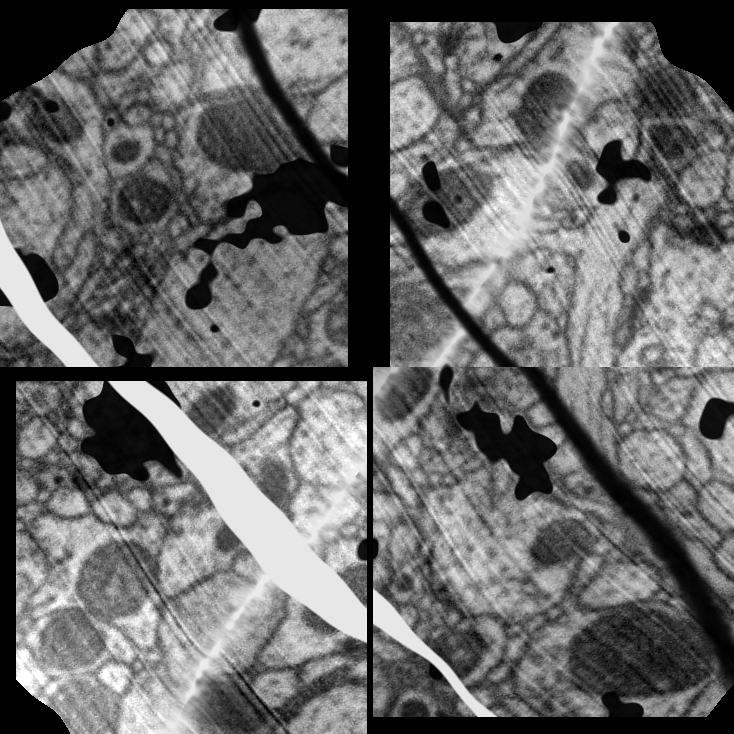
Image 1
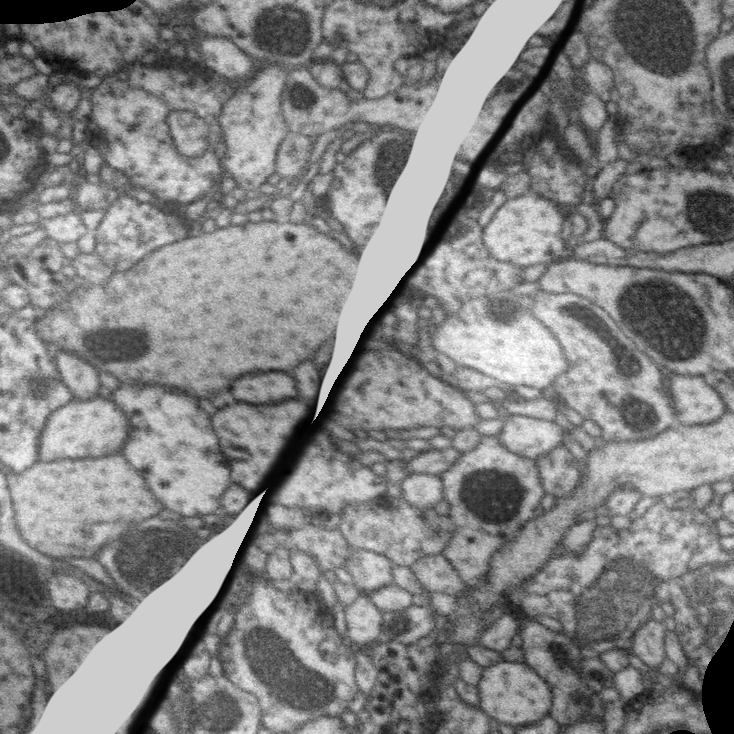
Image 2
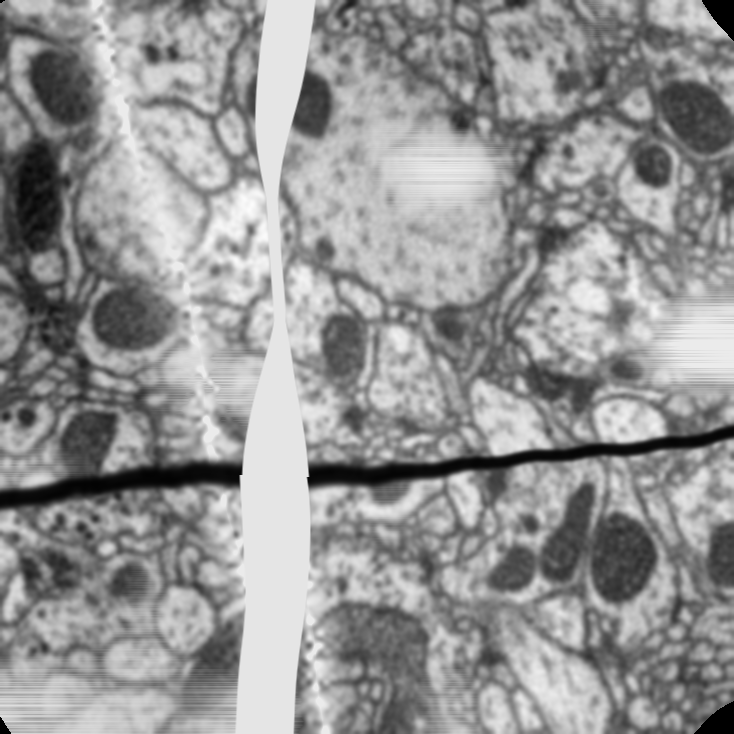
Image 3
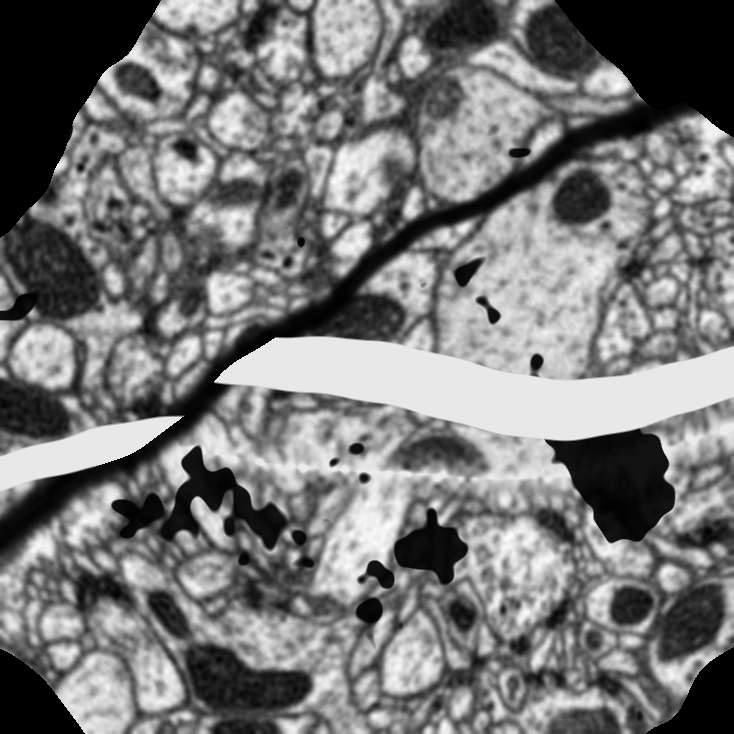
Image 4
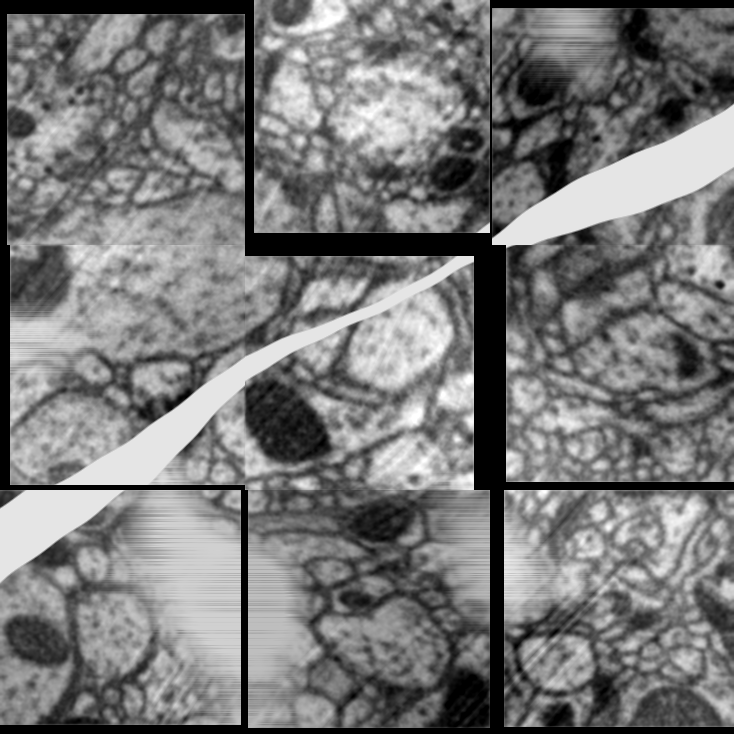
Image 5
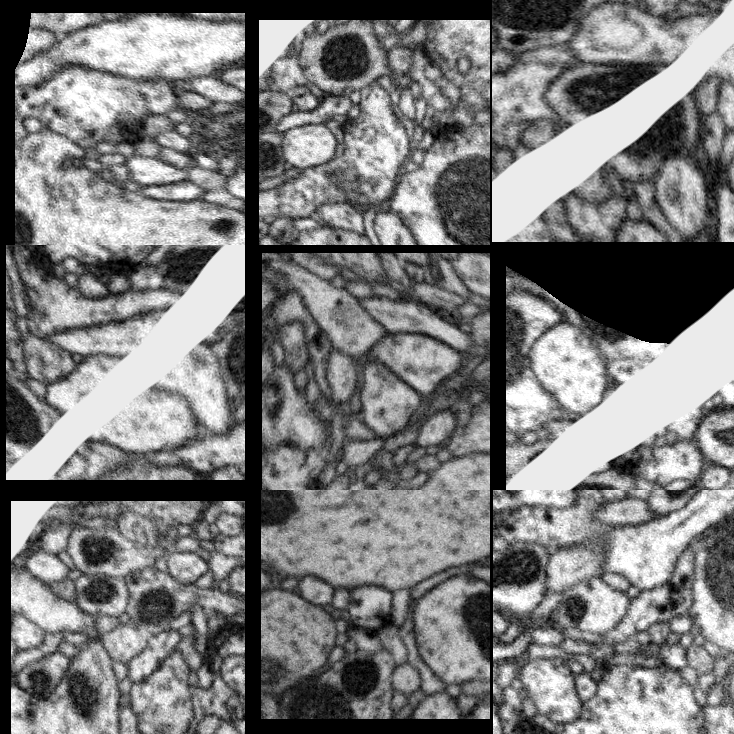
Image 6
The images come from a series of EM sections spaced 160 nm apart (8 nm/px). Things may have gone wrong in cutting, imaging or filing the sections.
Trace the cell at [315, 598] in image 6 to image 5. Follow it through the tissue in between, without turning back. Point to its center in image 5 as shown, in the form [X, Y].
[89, 366]

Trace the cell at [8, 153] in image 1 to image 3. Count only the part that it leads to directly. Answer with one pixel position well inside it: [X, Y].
[637, 108]

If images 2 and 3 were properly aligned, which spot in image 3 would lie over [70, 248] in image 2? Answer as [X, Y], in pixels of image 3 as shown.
[401, 16]

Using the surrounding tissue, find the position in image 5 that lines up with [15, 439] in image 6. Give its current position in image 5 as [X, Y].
[277, 445]

